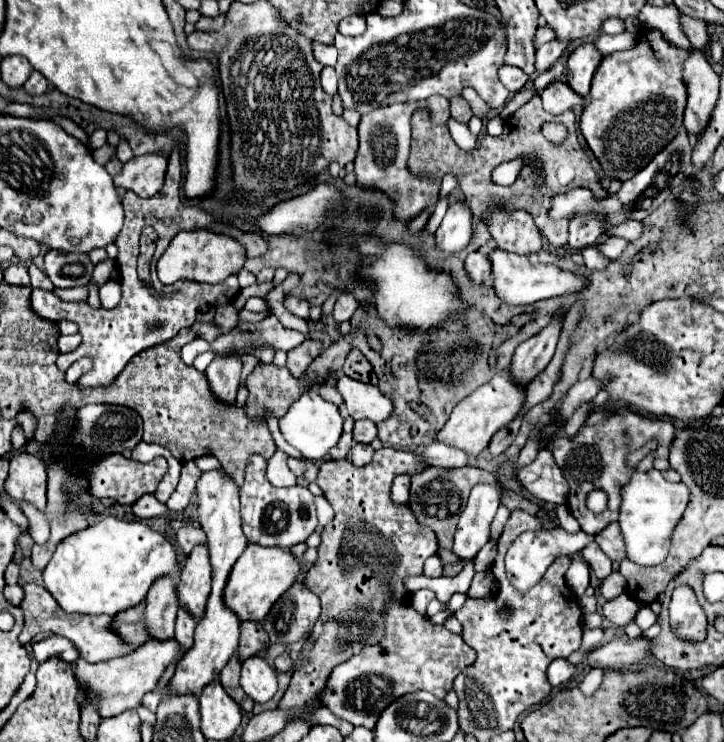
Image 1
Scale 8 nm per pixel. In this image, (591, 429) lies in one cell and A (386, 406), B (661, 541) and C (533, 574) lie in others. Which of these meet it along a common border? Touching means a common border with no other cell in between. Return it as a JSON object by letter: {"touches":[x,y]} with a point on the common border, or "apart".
{"A":"apart","B":{"touches":[626,483]},"C":{"touches":[587,532]}}

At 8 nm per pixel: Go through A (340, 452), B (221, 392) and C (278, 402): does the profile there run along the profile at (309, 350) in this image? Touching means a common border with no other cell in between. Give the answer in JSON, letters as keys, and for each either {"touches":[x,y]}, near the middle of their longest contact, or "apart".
{"A":"apart","B":"apart","C":{"touches":[290,373]}}

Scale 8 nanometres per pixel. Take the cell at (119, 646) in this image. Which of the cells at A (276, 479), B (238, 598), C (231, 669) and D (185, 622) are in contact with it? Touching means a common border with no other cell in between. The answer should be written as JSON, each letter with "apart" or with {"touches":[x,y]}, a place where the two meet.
{"A":"apart","B":"apart","C":"apart","D":"apart"}

